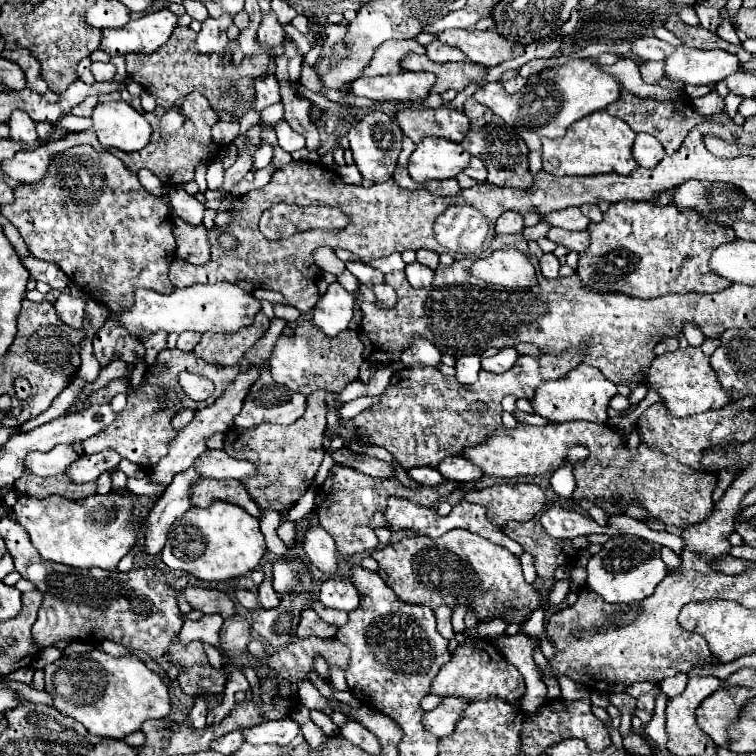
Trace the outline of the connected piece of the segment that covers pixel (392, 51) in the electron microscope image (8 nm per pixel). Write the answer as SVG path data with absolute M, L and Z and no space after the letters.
M414 38L384 42L382 46L378 46L378 50L374 52L372 60L368 62L366 70L362 70L360 76L372 78L372 76L382 76L382 74L404 72L400 62L408 54L426 54L426 48L422 44L418 44Z

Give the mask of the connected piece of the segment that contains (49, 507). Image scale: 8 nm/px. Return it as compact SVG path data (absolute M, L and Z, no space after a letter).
M116 490L114 494L94 494L90 498L82 498L82 500L68 500L62 498L58 494L48 496L48 498L30 498L30 496L20 496L16 500L16 506L12 508L14 514L18 516L18 522L22 522L22 528L28 532L32 546L40 552L40 556L48 562L60 562L66 566L74 566L74 568L104 568L104 570L116 570L118 562L132 550L134 542L136 542L136 528L132 526L132 514L134 514L134 506L140 506L140 516L144 518L146 514L150 514L152 506L158 502L162 494L158 496L132 496L124 490Z

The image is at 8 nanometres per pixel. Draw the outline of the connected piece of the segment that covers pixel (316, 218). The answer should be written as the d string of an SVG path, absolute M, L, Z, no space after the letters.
M276 204L262 214L260 232L268 240L278 240L308 228L344 228L346 224L348 216L342 214L338 208L330 206L300 208L292 204Z

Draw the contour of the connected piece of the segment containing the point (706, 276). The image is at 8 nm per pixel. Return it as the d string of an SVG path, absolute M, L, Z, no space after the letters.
M618 202L608 208L602 222L590 224L588 232L590 232L590 248L580 254L576 274L582 278L586 286L590 286L596 292L626 292L628 296L636 298L654 298L670 292L710 294L732 286L726 278L710 270L708 260L718 246L736 240L734 230L722 226L720 222L708 222L694 210L682 212L676 206L658 206L650 202Z

